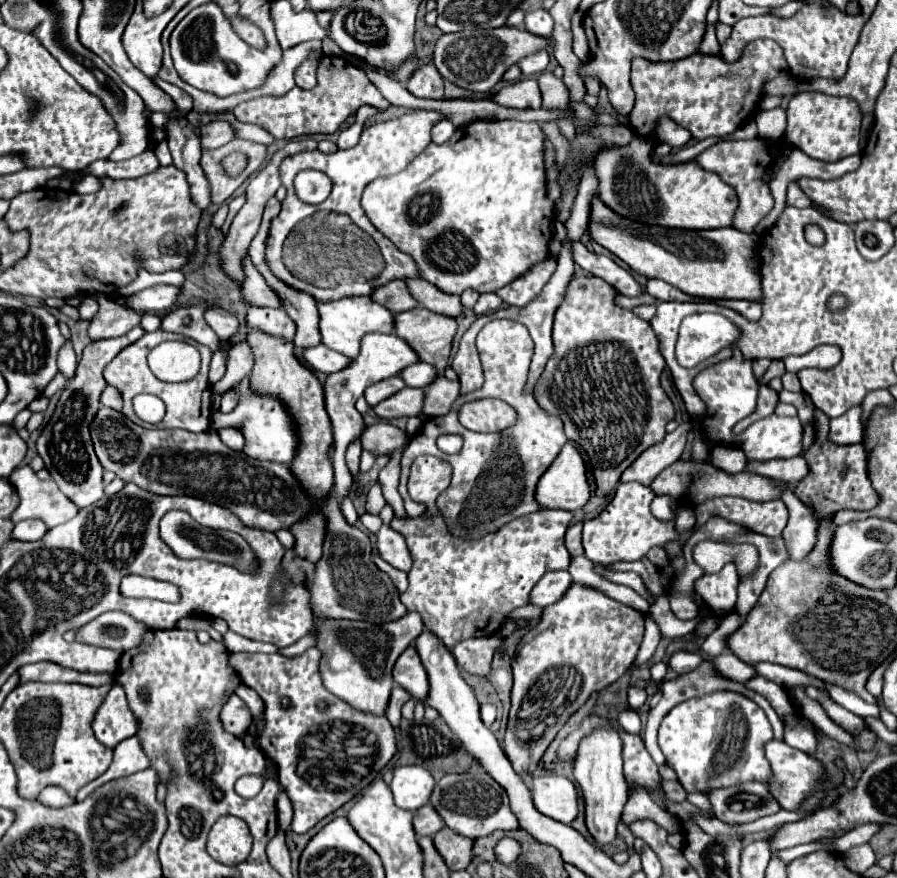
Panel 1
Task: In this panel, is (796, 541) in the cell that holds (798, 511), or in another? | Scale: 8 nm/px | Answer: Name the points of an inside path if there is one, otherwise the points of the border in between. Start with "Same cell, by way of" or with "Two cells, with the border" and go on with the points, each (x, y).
Same cell, by way of (796, 526)

